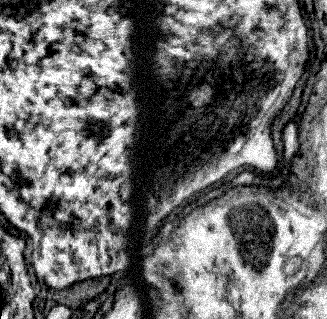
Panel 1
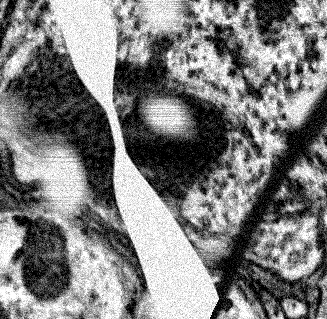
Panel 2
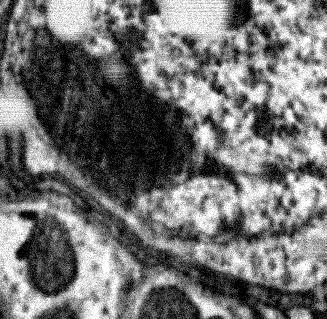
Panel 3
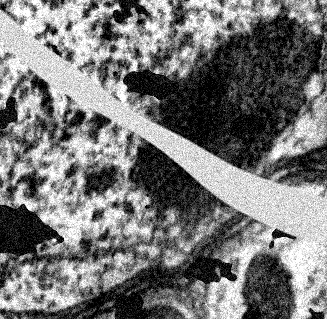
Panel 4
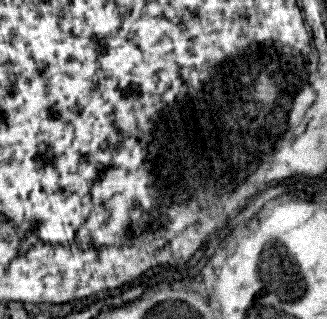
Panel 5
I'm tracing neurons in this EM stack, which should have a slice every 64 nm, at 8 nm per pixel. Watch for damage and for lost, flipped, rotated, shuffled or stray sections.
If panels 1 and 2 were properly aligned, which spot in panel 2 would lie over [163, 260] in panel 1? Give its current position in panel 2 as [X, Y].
[140, 281]

